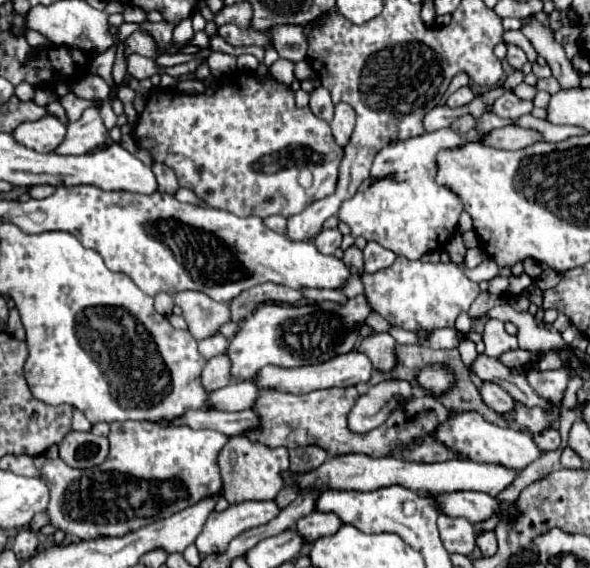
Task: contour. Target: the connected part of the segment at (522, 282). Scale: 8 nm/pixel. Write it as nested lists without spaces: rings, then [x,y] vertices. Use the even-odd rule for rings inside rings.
[[[523,273],[521,277],[509,277],[509,281],[511,281],[511,287],[509,287],[507,295],[521,295],[521,291],[529,287],[529,283],[531,283],[531,277]]]

